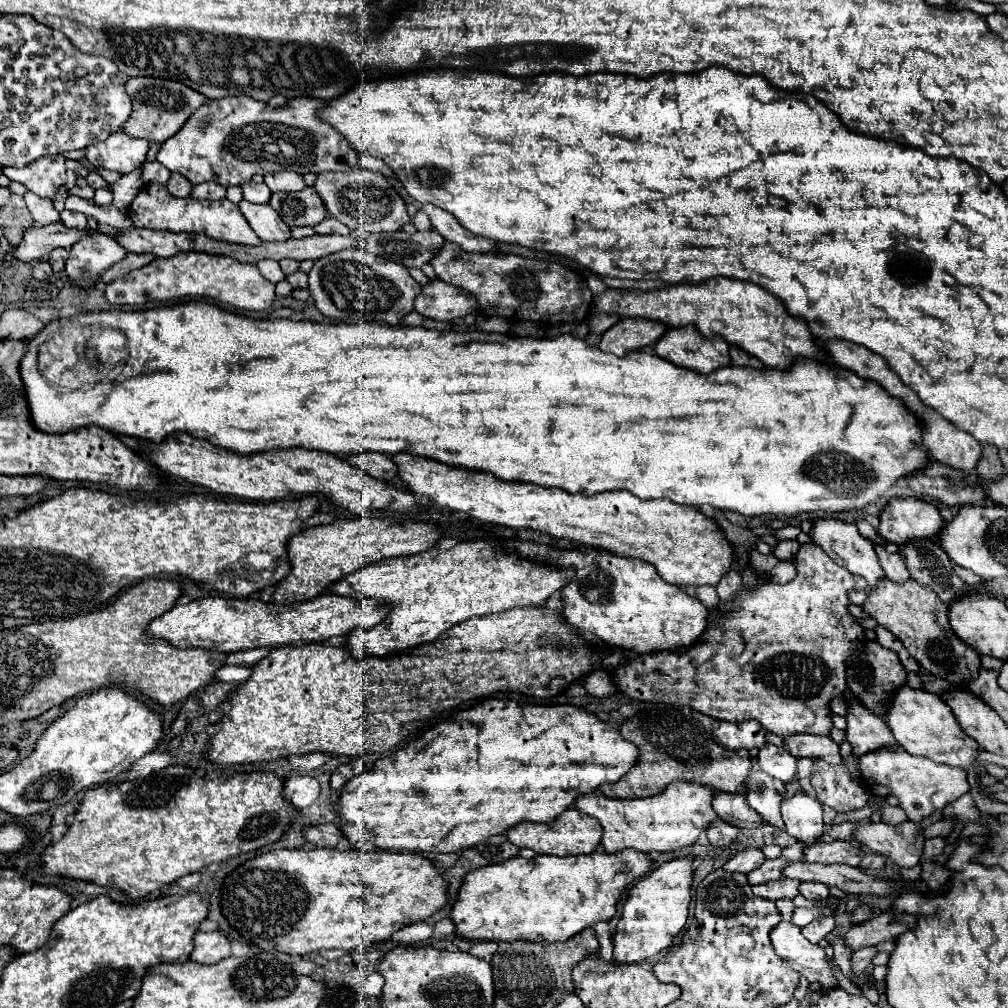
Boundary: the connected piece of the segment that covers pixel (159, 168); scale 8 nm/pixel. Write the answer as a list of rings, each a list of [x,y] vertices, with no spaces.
[[[149,162],[143,166],[143,182],[145,184],[151,184],[151,182],[163,184],[163,180],[169,180],[169,178],[171,178],[171,172],[163,164]]]

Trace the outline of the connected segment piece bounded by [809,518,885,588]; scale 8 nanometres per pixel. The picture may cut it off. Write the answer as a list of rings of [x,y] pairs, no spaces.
[[[827,518],[827,520],[815,520],[813,524],[813,530],[809,534],[813,538],[813,542],[817,546],[821,546],[839,566],[847,568],[851,574],[857,574],[857,576],[863,576],[869,584],[869,588],[875,588],[879,580],[885,578],[885,572],[879,564],[879,558],[877,558],[877,552],[875,552],[875,546],[871,540],[863,538],[859,532],[857,532],[857,526],[855,524],[849,524],[849,522],[841,522],[841,520],[833,520],[833,518]]]

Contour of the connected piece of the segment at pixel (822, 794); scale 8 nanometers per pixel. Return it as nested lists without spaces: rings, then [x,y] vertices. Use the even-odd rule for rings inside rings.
[[[815,764],[817,772],[811,778],[811,786],[821,804],[833,808],[835,812],[851,812],[867,804],[869,790],[859,780],[853,780],[845,766],[829,768],[829,764]]]

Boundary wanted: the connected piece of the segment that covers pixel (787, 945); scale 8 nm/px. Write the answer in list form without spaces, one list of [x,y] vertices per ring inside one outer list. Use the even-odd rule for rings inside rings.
[[[781,922],[771,932],[771,944],[787,964],[791,964],[801,976],[805,976],[811,984],[819,982],[821,992],[831,992],[837,986],[837,978],[833,974],[835,962],[827,958],[825,950],[819,944],[811,944],[801,930],[791,922]]]

